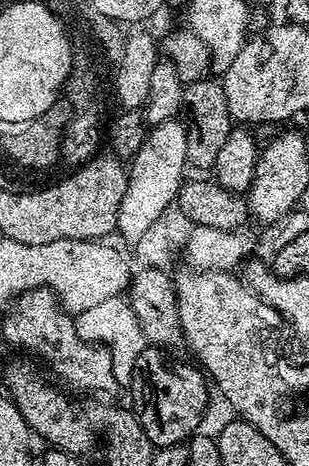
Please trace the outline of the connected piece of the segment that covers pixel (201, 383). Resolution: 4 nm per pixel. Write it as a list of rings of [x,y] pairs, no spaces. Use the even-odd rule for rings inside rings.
[[[159,348],[143,349],[141,356],[137,356],[137,364],[133,364],[129,383],[130,409],[135,411],[141,428],[145,428],[145,436],[149,436],[151,445],[156,448],[186,443],[202,427],[199,425],[207,410],[209,382],[204,371],[190,361],[178,362],[167,354],[170,353]]]

